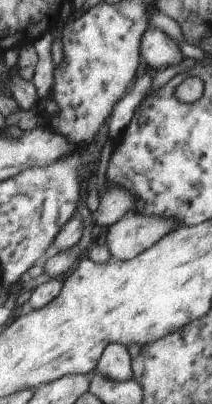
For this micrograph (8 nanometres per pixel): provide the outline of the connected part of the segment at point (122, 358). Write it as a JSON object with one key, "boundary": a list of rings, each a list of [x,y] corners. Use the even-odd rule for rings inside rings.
{"boundary":[[[110,343],[101,354],[97,362],[96,371],[113,381],[127,381],[132,379],[132,357],[127,346],[120,343]]]}

